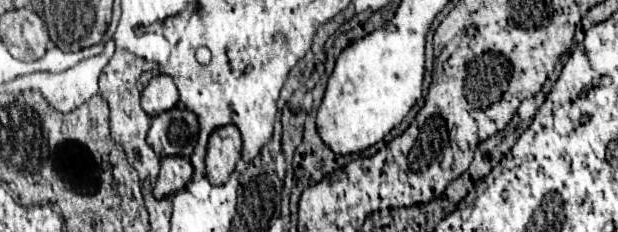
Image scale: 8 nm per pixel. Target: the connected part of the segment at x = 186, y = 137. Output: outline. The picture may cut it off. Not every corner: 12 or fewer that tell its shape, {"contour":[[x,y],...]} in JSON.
{"contour":[[177,104],[157,114],[147,144],[159,158],[189,158],[199,124]]}

